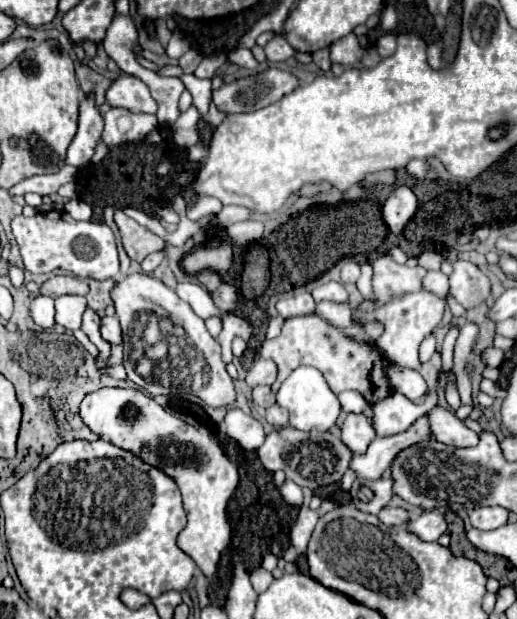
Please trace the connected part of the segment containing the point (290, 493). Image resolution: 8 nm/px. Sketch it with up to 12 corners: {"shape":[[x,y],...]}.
{"shape":[[286,479],[280,493],[290,505],[302,505],[302,489]]}

